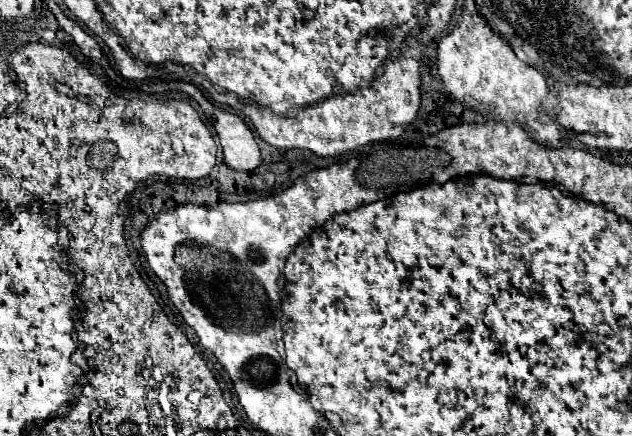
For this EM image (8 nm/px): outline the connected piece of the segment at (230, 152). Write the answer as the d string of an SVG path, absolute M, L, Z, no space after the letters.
M212 108L210 118L214 118L212 126L224 150L224 162L232 170L244 170L244 172L256 170L262 162L260 148L248 126L242 122L242 118L220 108Z

